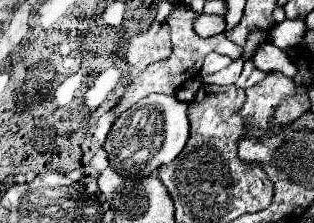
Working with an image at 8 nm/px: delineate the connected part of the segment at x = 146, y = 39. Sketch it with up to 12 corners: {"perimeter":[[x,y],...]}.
{"perimeter":[[166,23],[148,31],[128,41],[124,61],[130,71],[113,92],[154,61],[172,53]]}

